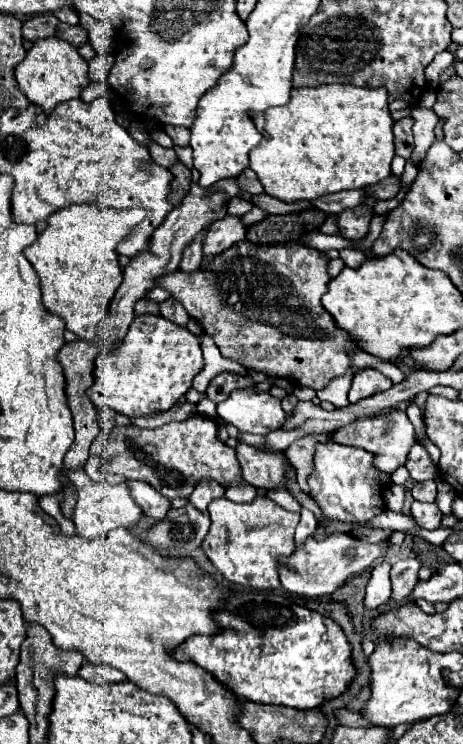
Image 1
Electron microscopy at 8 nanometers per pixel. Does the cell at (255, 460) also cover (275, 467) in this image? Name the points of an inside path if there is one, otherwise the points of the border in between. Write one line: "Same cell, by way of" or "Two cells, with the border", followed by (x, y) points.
Same cell, by way of (275, 465)

